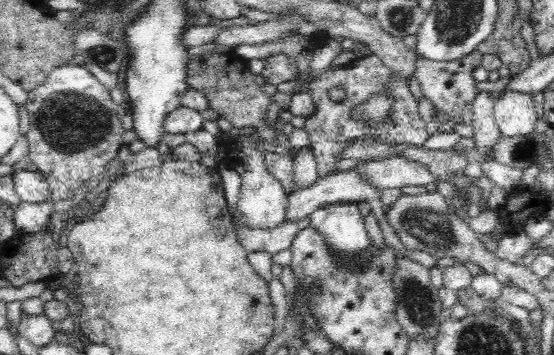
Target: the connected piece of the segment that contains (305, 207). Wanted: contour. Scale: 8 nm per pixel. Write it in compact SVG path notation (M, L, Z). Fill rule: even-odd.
M353 169L343 172L334 172L326 177L319 177L310 187L294 190L289 194L286 221L300 221L304 217L308 217L316 209L321 208L326 204L335 204L338 202L358 203L359 201L368 201L371 205L371 213L374 214L379 227L382 230L382 235L386 245L390 245L395 249L397 258L408 257L412 250L404 247L400 241L400 237L396 235L390 223L386 221L384 210L382 208L383 202L380 200L380 191L369 183L363 181L363 177L359 176Z

